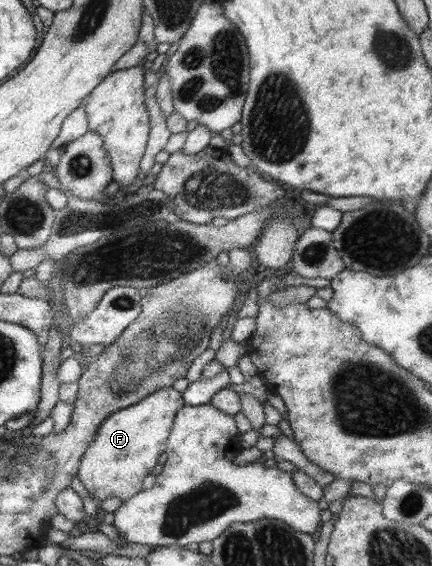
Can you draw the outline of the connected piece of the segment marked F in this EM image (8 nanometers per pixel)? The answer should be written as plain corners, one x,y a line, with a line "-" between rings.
164,388
142,401
113,413
99,427
98,435
88,446
77,476
96,502
116,498
124,504
144,491
144,481
158,465
158,457
166,451
175,417
186,402
183,393

